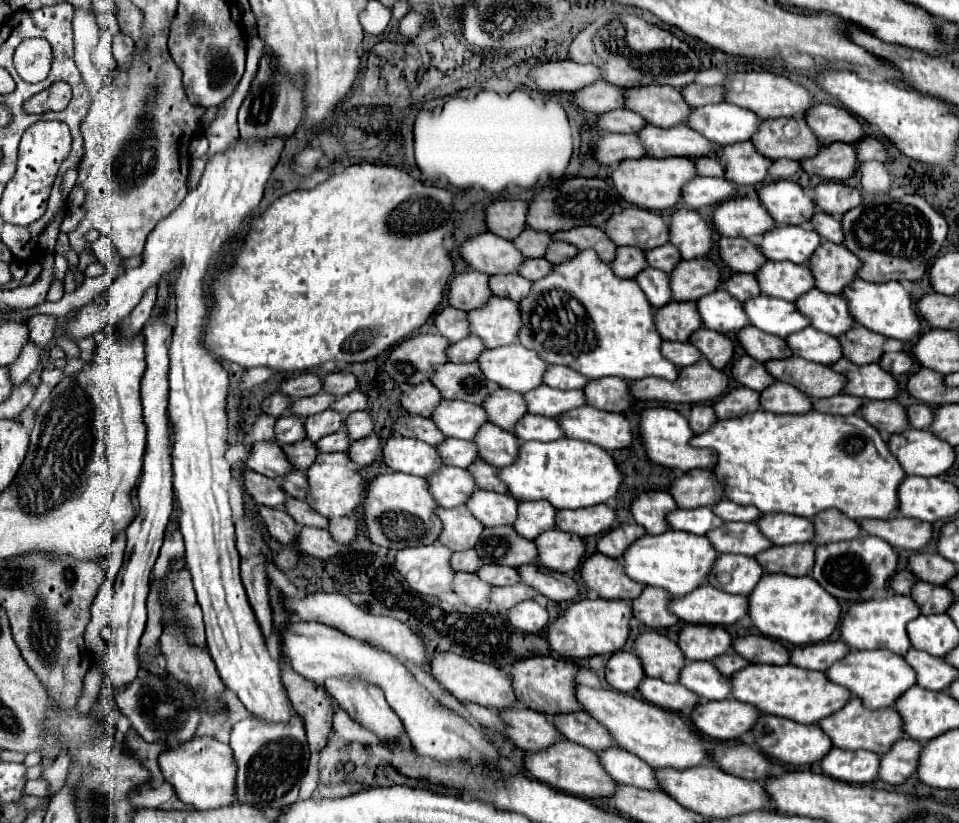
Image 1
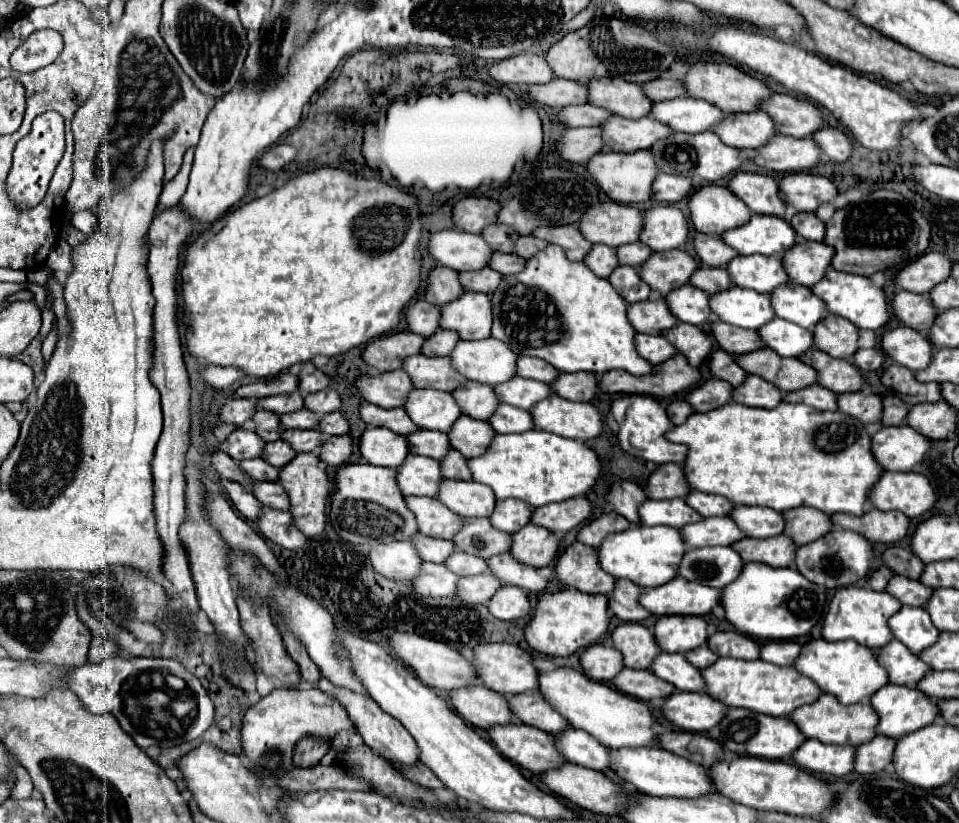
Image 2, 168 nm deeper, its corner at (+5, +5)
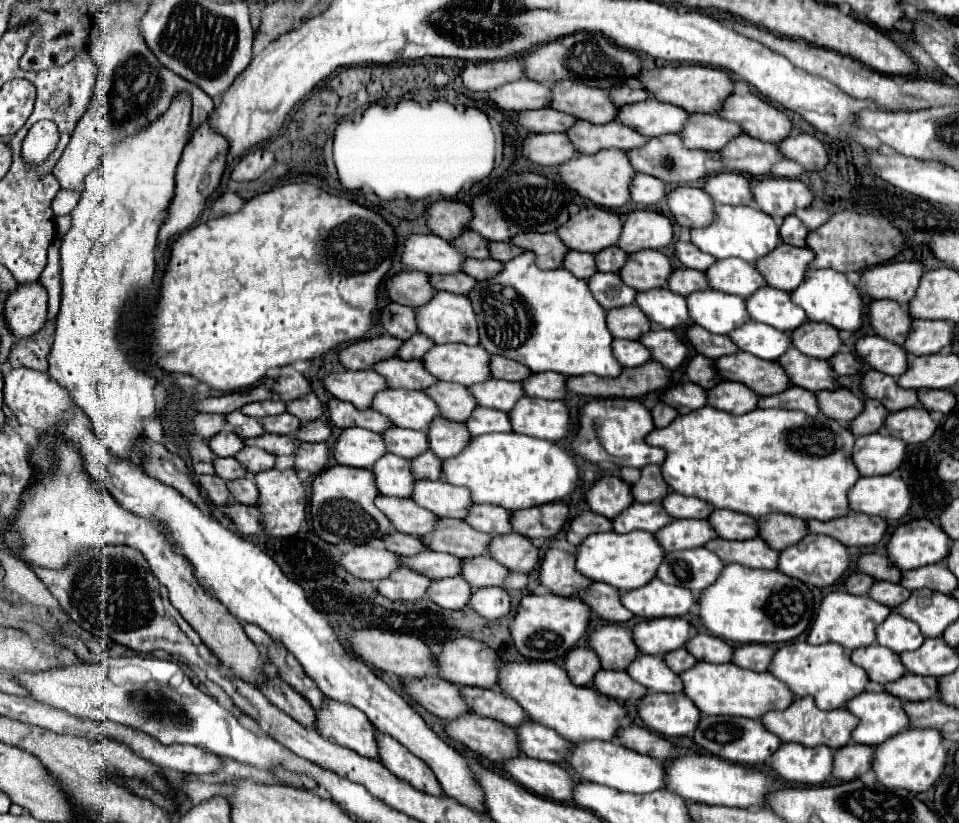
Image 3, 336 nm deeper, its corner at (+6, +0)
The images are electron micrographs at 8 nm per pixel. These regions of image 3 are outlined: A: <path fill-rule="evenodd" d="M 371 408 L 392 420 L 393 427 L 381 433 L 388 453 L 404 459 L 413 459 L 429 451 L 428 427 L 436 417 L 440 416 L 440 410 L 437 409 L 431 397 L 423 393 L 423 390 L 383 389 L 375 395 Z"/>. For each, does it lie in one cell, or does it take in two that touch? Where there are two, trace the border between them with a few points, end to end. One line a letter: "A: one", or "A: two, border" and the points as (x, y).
A: two, border (393, 426), (424, 430), (426, 432)

